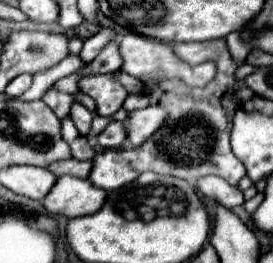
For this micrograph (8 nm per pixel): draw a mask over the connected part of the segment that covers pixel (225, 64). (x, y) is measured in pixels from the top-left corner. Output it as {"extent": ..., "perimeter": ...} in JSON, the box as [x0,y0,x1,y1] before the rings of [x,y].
{"extent":[89,38,245,192],"perimeter":[[[225,38],[207,40],[207,42],[187,42],[187,44],[171,44],[173,52],[181,60],[207,60],[203,56],[217,56],[219,70],[211,84],[205,88],[189,88],[179,80],[159,80],[159,82],[147,82],[147,90],[153,90],[153,86],[159,92],[157,104],[167,110],[167,118],[161,124],[161,128],[147,138],[139,148],[133,150],[115,150],[109,148],[93,158],[93,170],[89,180],[111,192],[117,190],[135,178],[139,174],[151,170],[157,174],[167,174],[173,178],[183,178],[191,184],[195,184],[203,176],[221,176],[229,184],[237,186],[237,182],[245,176],[243,162],[231,152],[229,136],[231,136],[231,122],[233,114],[239,108],[239,102],[233,96],[233,84],[235,84],[235,70],[239,64],[229,54]]]}

